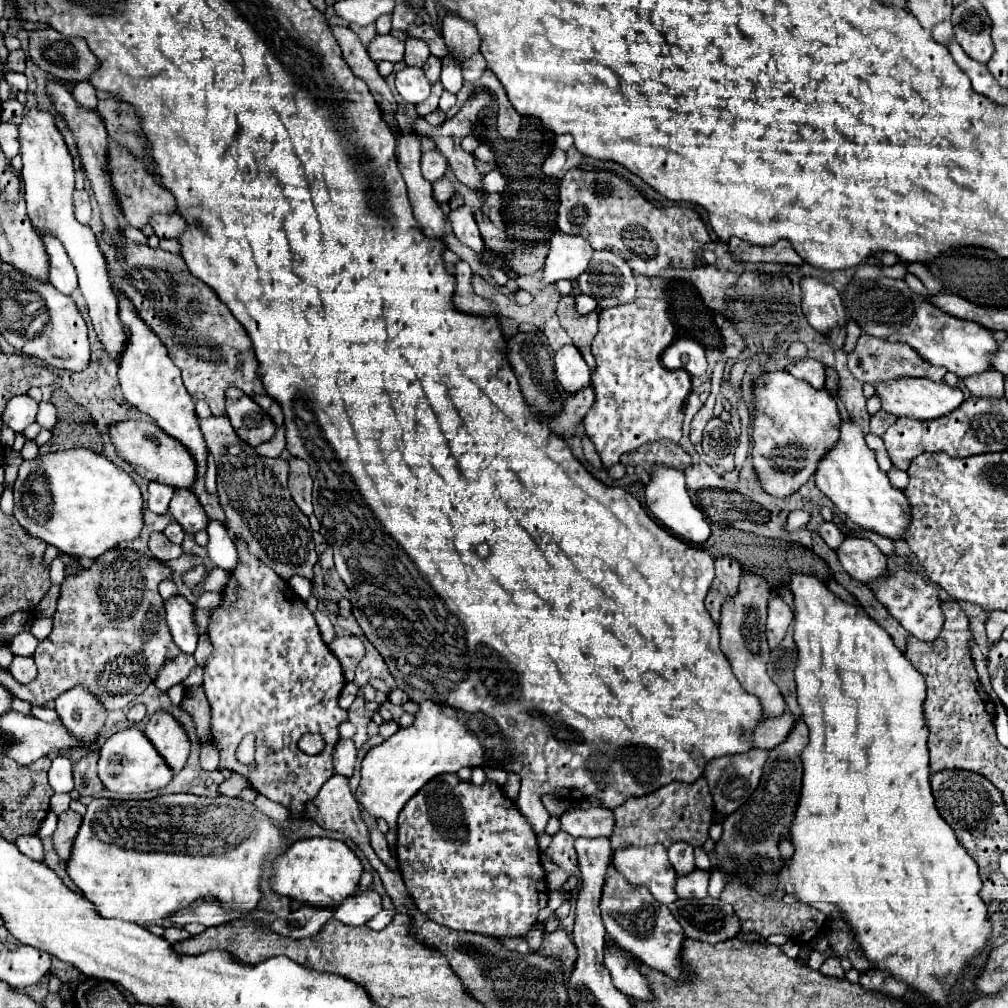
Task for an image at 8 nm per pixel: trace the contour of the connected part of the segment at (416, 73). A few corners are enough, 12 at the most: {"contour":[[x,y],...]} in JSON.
{"contour":[[422,68],[396,72],[398,94],[420,104],[430,94]]}

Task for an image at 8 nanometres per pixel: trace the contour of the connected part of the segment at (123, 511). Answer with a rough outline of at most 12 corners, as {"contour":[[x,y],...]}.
{"contour":[[72,448],[24,460],[14,516],[64,554],[138,538],[136,482]]}

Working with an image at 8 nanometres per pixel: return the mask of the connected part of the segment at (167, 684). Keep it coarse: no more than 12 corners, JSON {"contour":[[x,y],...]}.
{"contour":[[178,654],[164,662],[154,680],[160,692],[180,684],[194,666],[194,656]]}

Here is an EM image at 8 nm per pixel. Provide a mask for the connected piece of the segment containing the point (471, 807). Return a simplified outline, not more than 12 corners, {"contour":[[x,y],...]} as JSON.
{"contour":[[430,780],[396,860],[420,912],[524,938],[536,834],[496,782]]}

